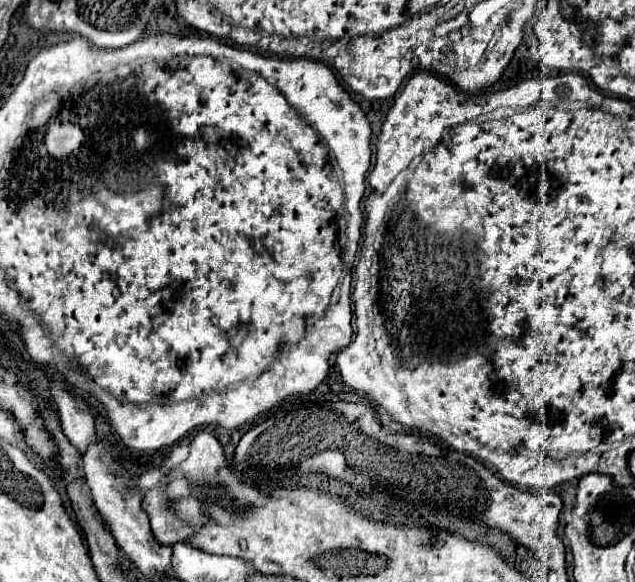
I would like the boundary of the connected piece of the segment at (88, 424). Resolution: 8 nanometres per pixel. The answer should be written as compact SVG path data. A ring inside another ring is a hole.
M51 383L51 393L57 403L57 413L65 437L69 437L69 443L77 447L79 453L85 453L85 445L97 437L93 415L89 413L83 399L67 391L61 383Z

